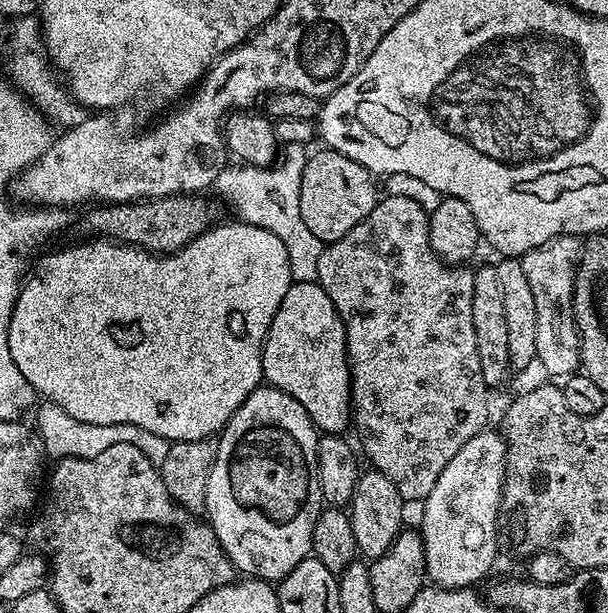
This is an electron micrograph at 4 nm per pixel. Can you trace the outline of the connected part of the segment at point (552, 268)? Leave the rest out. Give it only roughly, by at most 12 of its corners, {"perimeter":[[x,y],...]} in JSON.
{"perimeter":[[554,235],[522,255],[537,304],[535,358],[580,370],[571,310],[581,239]]}

